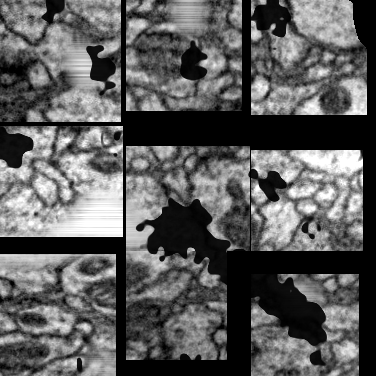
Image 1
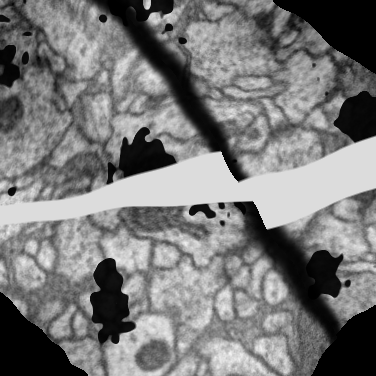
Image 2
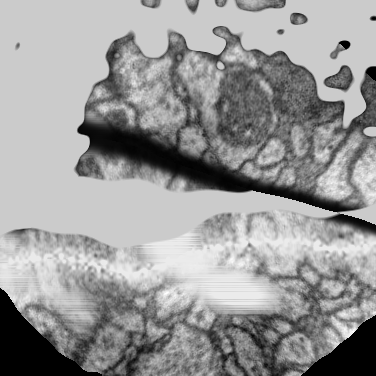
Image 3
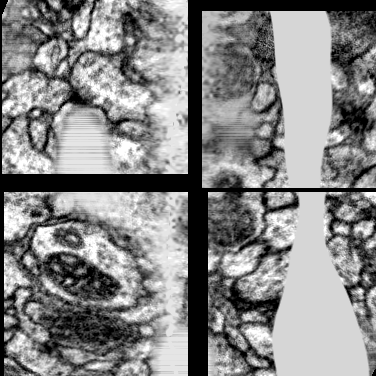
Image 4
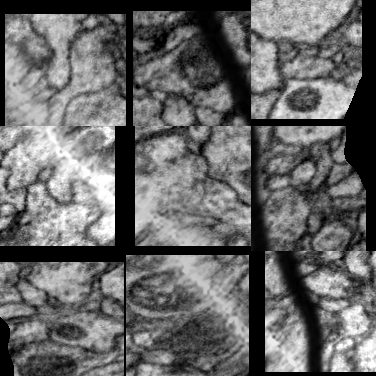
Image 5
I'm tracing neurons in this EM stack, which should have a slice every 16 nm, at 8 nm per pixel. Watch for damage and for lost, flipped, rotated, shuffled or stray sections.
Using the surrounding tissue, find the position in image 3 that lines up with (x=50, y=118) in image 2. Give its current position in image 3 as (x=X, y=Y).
(x=175, y=346)

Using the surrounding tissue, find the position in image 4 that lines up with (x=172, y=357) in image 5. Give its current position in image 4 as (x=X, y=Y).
(x=49, y=338)

